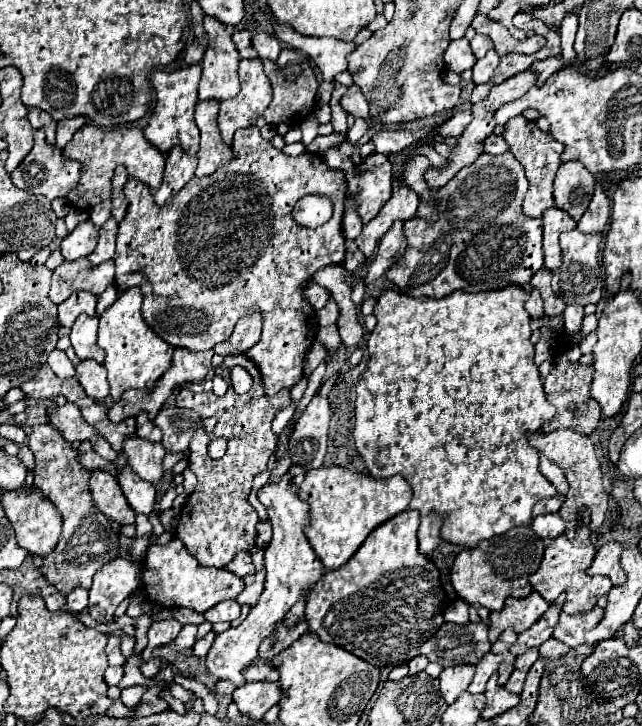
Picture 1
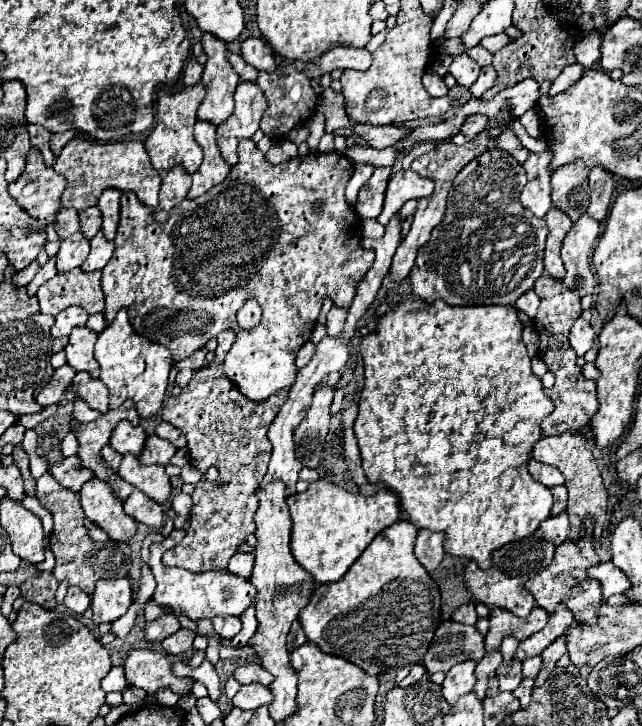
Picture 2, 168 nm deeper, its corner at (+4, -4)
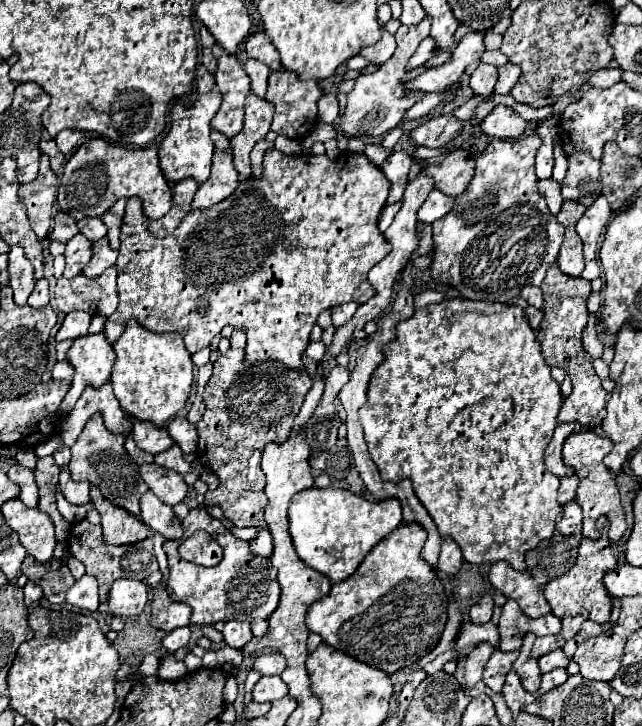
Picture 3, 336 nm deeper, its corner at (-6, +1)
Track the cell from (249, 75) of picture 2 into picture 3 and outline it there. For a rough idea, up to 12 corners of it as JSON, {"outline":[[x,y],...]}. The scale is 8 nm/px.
{"outline":[[248,59],[244,65],[252,93],[266,95],[270,69]]}

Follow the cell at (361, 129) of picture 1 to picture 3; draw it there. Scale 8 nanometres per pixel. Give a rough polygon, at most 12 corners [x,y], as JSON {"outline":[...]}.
{"outline":[[430,17],[396,31],[396,53],[348,93],[338,137],[380,137],[424,95],[404,91],[406,63]]}

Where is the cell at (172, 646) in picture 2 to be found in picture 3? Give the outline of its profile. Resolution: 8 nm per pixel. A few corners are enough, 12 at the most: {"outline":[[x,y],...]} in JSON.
{"outline":[[178,627],[162,639],[162,647],[174,653],[190,641],[190,627]]}

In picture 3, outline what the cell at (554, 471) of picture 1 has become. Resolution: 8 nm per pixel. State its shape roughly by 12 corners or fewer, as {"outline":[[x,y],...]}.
{"outline":[[558,423],[544,451],[546,469],[554,475],[574,475],[562,461],[562,443],[578,423]]}

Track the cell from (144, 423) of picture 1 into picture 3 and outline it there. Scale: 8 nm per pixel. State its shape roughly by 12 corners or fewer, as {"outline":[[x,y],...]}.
{"outline":[[178,445],[158,453],[156,463],[180,475],[194,473],[200,477],[204,469],[192,469],[182,459]]}

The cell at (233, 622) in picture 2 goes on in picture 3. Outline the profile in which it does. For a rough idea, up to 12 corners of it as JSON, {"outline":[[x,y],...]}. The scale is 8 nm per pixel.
{"outline":[[228,621],[228,647],[242,649],[252,639],[248,621]]}

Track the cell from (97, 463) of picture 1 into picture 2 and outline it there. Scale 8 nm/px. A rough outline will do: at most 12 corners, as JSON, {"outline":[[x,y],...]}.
{"outline":[[78,456],[50,466],[52,476],[78,492],[94,478],[88,468],[78,468]]}

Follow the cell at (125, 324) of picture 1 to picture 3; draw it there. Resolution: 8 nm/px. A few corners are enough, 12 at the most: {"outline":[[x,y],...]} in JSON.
{"outline":[[128,321],[110,383],[132,419],[162,427],[186,405],[180,335]]}

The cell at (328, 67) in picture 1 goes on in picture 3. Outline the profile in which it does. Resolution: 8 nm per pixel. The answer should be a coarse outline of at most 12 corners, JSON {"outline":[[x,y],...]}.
{"outline":[[384,29],[382,39],[360,55],[370,63],[386,63],[396,49],[394,35]]}

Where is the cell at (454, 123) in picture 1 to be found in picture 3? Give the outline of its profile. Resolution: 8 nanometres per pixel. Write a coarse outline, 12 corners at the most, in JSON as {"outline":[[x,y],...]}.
{"outline":[[506,105],[480,123],[498,139],[522,137],[528,121]]}

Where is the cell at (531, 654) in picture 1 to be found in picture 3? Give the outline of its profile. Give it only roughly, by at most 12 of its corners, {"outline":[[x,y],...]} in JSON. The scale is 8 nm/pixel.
{"outline":[[562,649],[538,659],[542,673],[556,667],[566,669],[570,659]]}

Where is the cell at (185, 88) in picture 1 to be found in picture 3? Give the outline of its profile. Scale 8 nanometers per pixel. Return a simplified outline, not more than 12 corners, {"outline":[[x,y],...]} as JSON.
{"outline":[[222,95],[174,105],[158,147],[170,183],[210,175],[210,121]]}

